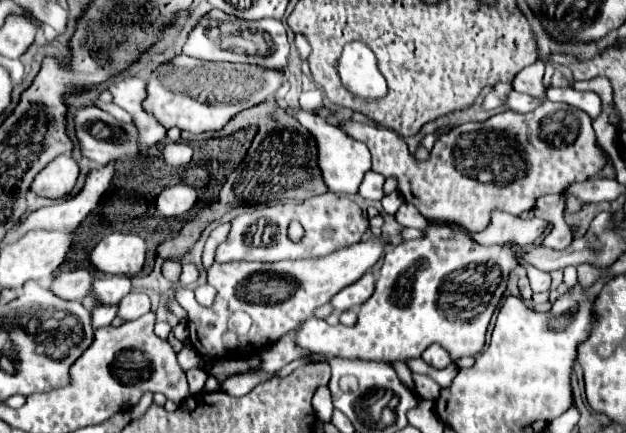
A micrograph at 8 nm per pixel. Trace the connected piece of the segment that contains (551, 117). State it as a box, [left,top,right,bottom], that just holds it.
[343,103,607,231]

